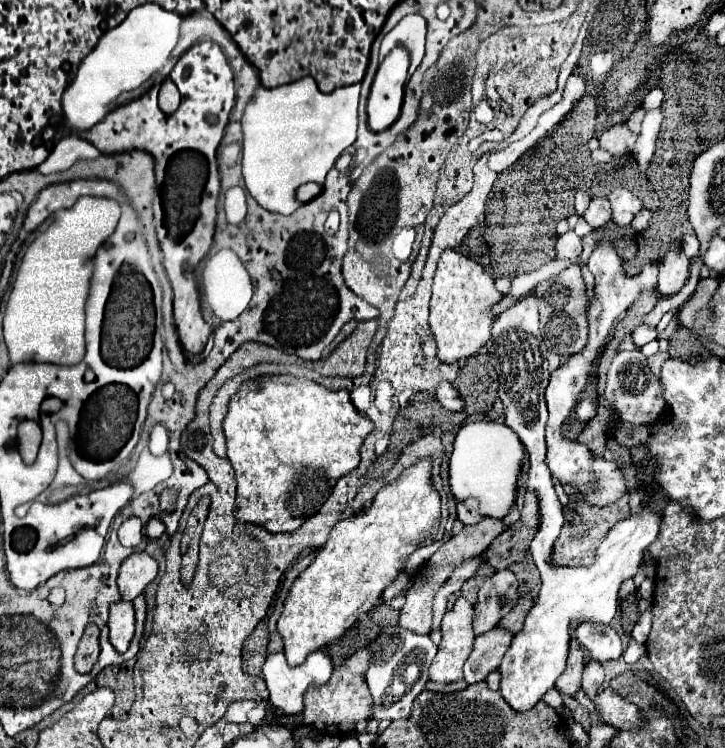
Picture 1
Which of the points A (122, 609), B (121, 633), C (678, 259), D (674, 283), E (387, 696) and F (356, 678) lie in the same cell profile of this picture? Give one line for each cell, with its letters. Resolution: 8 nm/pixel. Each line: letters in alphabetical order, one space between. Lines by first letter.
A B
C D
E
F

